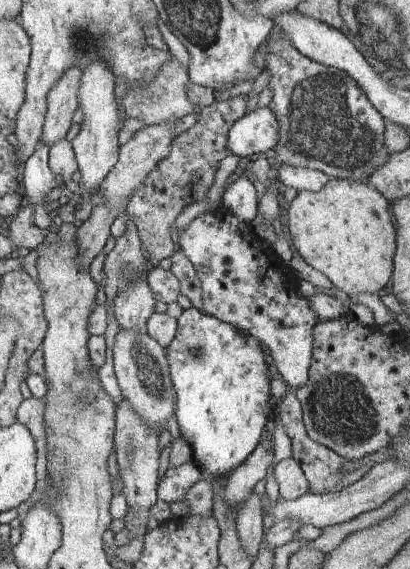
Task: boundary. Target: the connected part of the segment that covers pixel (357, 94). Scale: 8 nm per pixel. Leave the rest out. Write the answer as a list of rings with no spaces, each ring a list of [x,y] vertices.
[[[282,35],[273,38],[269,36],[263,43],[264,62],[262,69],[268,73],[268,83],[266,87],[272,93],[268,109],[274,113],[276,123],[278,123],[278,142],[269,152],[274,158],[274,167],[270,167],[268,174],[268,187],[257,204],[257,211],[262,216],[264,224],[270,225],[276,217],[279,217],[276,191],[276,167],[278,165],[288,165],[288,167],[300,167],[320,171],[329,179],[352,180],[364,182],[368,175],[382,167],[384,161],[390,157],[383,143],[383,131],[385,123],[376,109],[368,103],[364,97],[362,89],[342,71],[318,64],[306,57],[303,57],[290,45]]]

